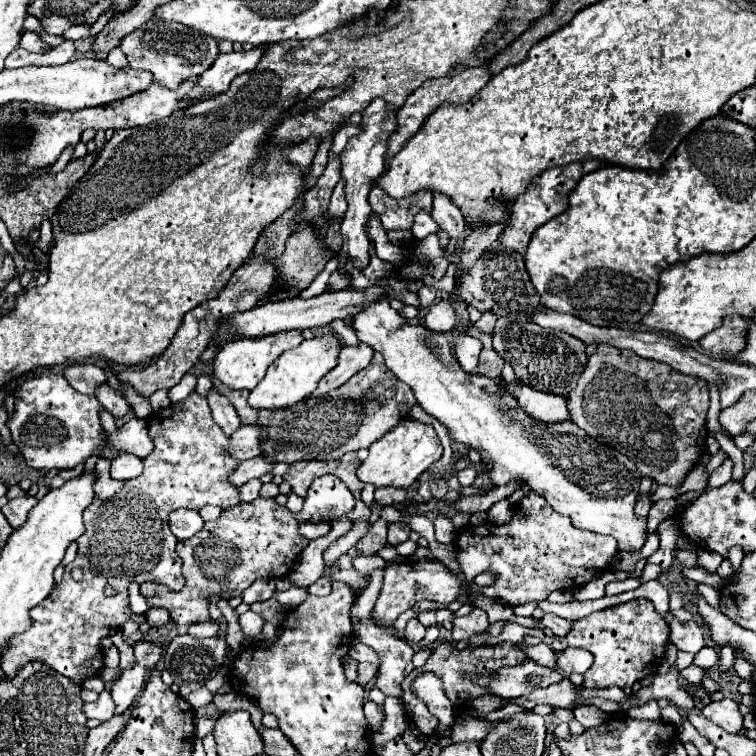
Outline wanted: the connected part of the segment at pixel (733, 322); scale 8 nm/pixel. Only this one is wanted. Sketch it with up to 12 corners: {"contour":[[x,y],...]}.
{"contour":[[725,316],[699,344],[707,354],[735,358],[745,348],[747,320]]}

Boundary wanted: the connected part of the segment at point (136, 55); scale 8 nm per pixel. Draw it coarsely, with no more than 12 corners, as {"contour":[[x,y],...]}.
{"contour":[[149,20],[121,40],[131,68],[169,90],[219,56],[213,36]]}

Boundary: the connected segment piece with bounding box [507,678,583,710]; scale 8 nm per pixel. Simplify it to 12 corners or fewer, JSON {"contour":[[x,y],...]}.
{"contour":[[567,678],[545,690],[533,690],[507,704],[533,710],[537,704],[569,708],[577,700],[577,686]]}

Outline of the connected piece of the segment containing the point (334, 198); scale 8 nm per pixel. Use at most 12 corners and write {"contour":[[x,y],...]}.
{"contour":[[339,180],[327,216],[337,220],[347,212],[345,180]]}

